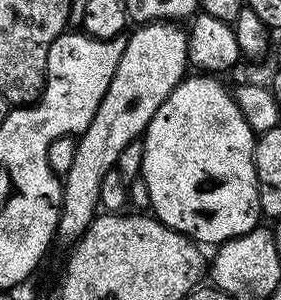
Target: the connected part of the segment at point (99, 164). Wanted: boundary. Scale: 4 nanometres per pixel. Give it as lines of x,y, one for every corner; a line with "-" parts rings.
151,21
141,23
136,26
133,34
128,34
123,55
119,55
119,63
115,67
115,75
111,75
111,87
107,87
107,95
99,103
91,123
86,127
85,132
80,134
77,141
75,159
71,167
63,175
63,192
61,195
61,218
57,224
57,237
69,237
76,239
84,233
85,228
93,221
99,213
100,183
103,175
108,173
117,164
121,152
144,134
145,126
159,111
161,104
171,95
171,91
179,82
185,80
187,70
190,68
189,52
187,43
189,42
186,30
180,24
171,21

